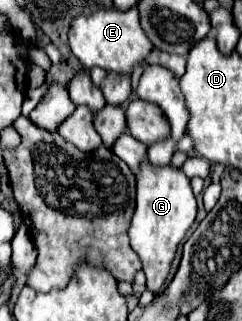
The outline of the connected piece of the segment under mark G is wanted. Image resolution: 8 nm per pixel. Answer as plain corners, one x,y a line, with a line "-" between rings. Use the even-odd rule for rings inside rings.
142,163
138,175
138,191
136,191
136,209
130,221
128,237
130,247
142,261
142,269
146,273
146,285
152,293
158,293
164,285
172,259
176,255
178,243
184,239
186,231
196,219
196,199
192,195
192,187
188,177
176,167
154,167
152,163

